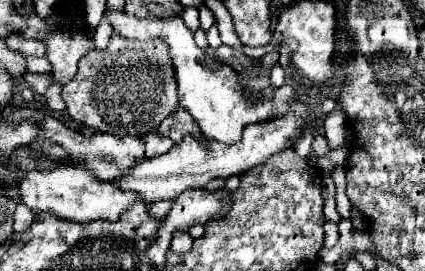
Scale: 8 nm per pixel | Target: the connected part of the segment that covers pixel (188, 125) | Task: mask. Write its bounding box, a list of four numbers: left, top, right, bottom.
[157,106,199,144]

